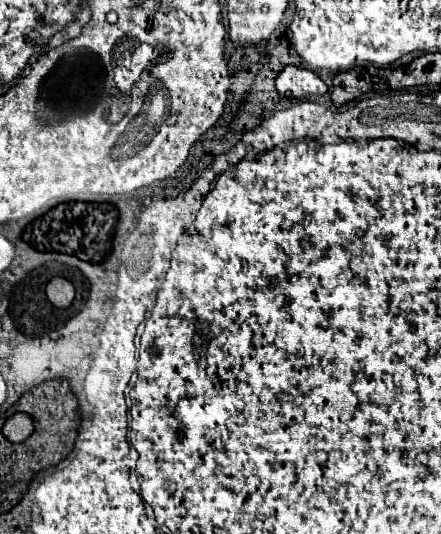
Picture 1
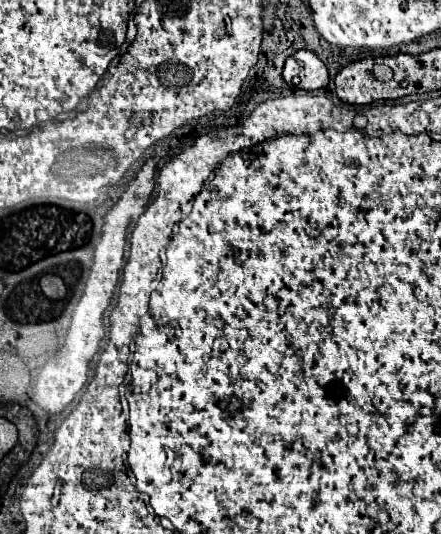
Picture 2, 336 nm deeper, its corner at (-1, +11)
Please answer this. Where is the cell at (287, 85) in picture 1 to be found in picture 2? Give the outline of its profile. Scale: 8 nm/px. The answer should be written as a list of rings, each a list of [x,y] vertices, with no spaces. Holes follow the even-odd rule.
[[[299,50],[287,58],[283,78],[303,90],[319,90],[329,84],[327,66],[309,50]]]

